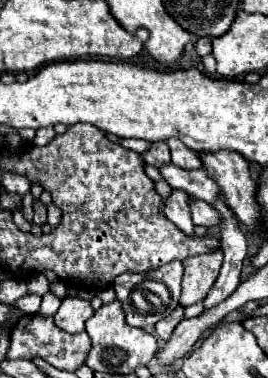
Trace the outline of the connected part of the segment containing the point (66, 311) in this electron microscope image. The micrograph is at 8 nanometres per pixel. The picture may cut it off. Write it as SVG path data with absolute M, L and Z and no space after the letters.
M64 298L62 300L62 306L60 310L56 312L54 320L56 320L56 326L62 328L64 332L82 332L84 330L84 324L86 320L94 314L92 306L88 300L84 298Z

